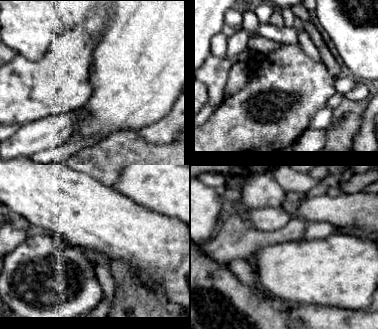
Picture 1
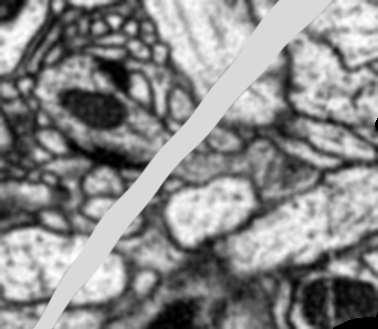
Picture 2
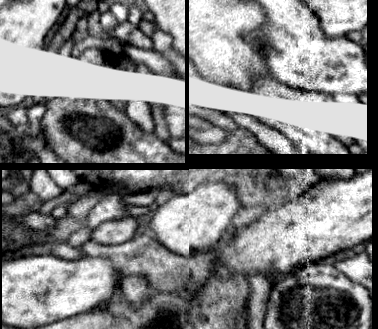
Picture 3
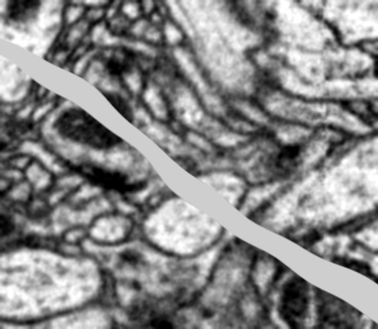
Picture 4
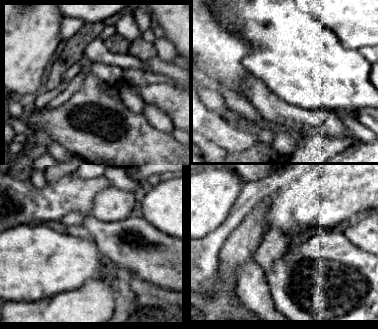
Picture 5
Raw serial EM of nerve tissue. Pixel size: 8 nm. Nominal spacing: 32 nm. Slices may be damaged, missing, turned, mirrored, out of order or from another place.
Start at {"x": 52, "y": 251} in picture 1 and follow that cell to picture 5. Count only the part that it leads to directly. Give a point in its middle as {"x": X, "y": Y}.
{"x": 328, "y": 280}

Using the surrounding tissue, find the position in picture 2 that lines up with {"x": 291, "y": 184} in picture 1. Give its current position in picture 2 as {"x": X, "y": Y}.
{"x": 74, "y": 172}

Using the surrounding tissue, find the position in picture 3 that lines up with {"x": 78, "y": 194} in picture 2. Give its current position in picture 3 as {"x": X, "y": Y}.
{"x": 86, "y": 224}

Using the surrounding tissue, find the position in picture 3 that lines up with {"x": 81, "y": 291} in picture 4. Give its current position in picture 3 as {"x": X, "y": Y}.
{"x": 87, "y": 293}

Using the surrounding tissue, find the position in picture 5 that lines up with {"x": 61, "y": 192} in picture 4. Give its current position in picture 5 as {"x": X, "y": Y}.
{"x": 61, "y": 171}

